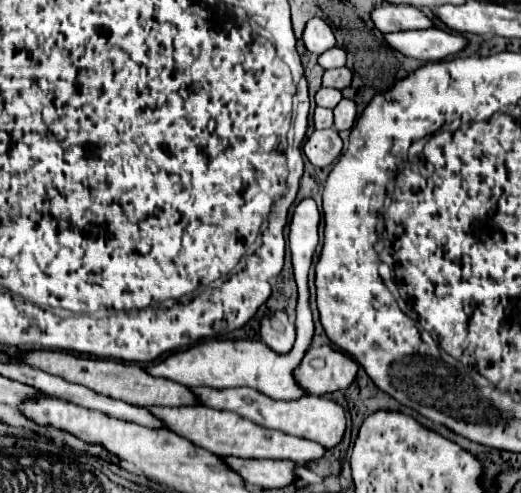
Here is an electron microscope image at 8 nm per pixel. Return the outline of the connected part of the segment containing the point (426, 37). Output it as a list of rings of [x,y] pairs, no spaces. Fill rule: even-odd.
[[[439,28],[427,30],[407,30],[407,32],[393,32],[385,34],[387,44],[409,58],[423,60],[423,62],[437,62],[447,56],[461,52],[467,40],[459,34],[451,34]]]

